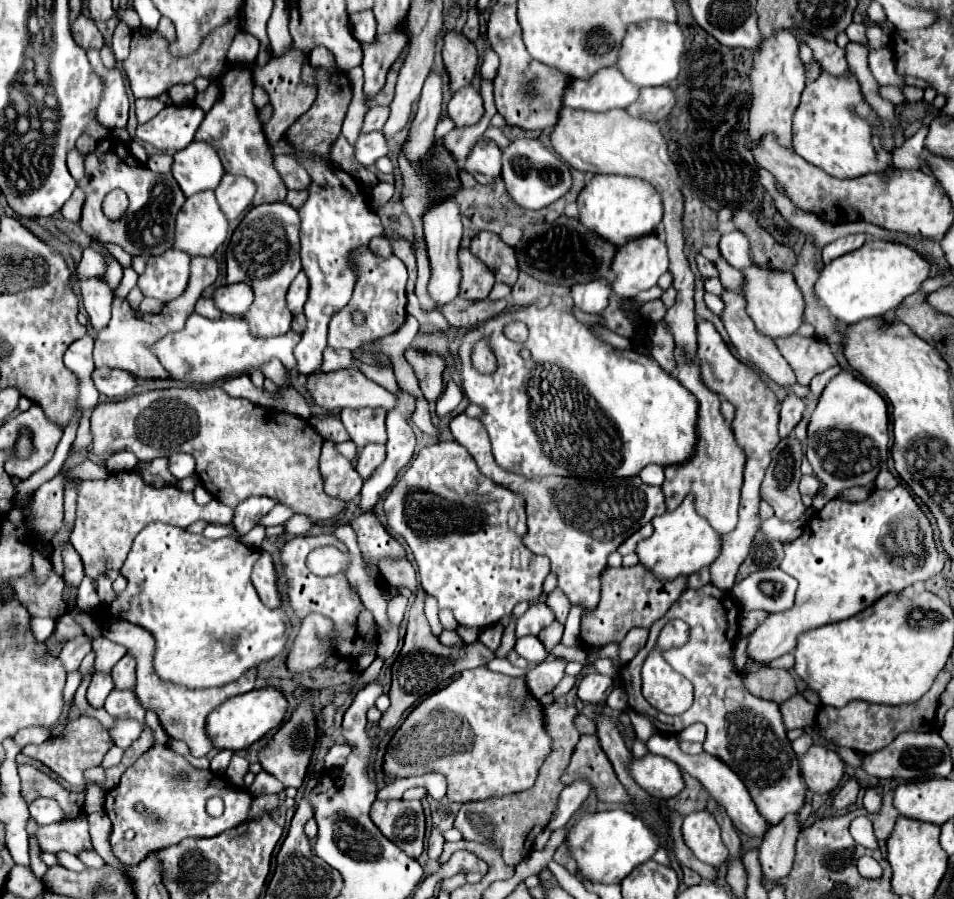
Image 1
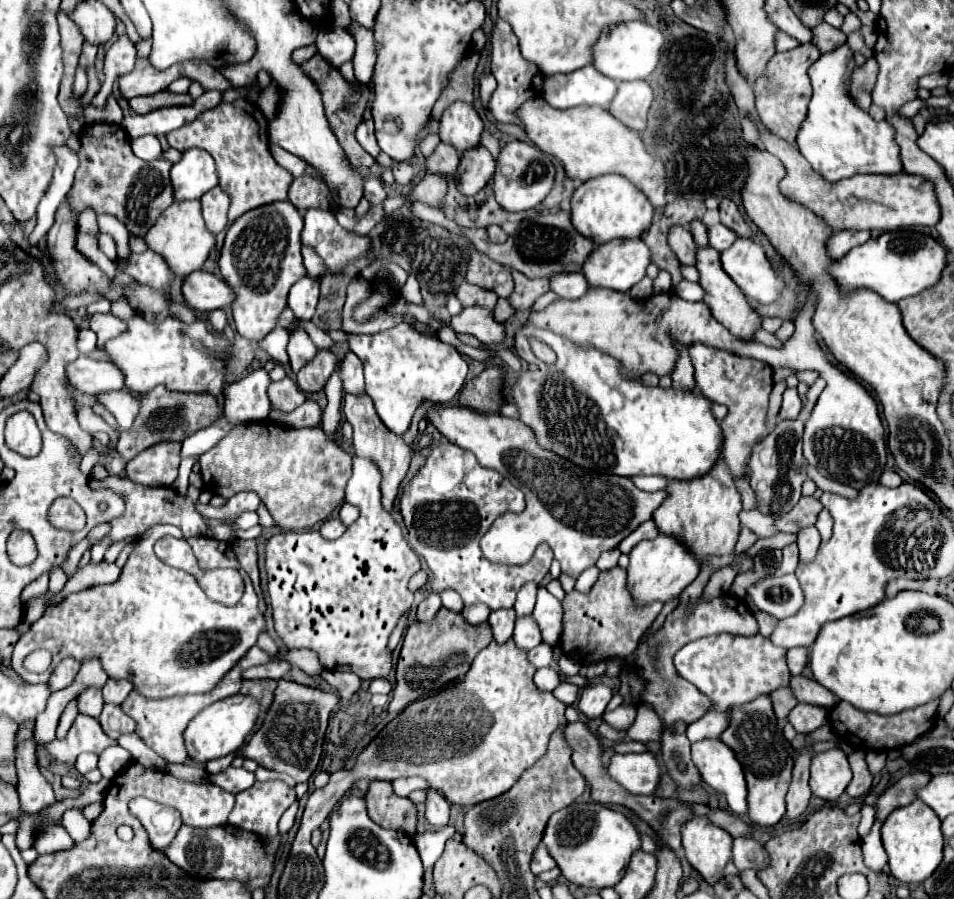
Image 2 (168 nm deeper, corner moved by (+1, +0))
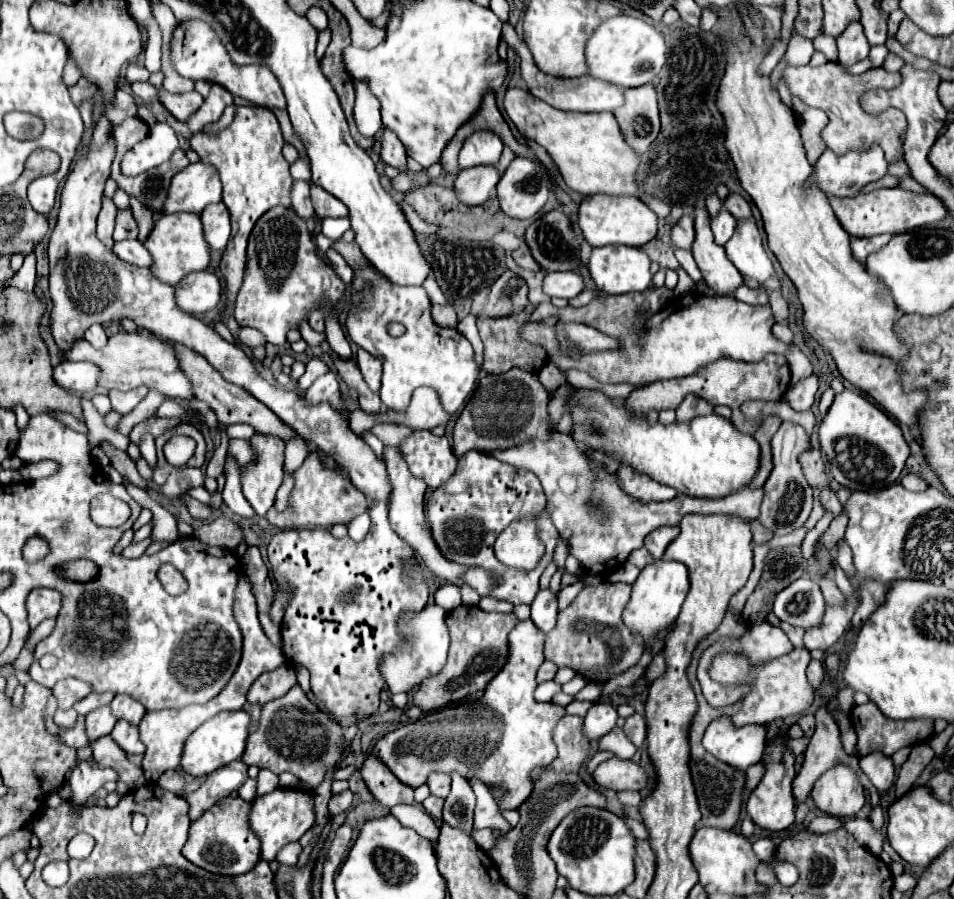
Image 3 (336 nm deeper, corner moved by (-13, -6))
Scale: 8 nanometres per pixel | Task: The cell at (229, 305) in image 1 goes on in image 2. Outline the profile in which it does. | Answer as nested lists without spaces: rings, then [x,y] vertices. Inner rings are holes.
[[[192,272],[182,286],[186,304],[194,310],[212,312],[218,308],[232,306],[236,300],[236,292],[222,278],[208,272]]]

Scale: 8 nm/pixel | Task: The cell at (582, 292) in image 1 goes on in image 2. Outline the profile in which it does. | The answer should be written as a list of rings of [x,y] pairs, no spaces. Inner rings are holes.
[[[574,272],[570,276],[552,276],[550,278],[550,288],[560,296],[560,298],[566,298],[566,300],[578,300],[582,298],[590,284],[588,280],[584,278],[584,274],[580,272]]]

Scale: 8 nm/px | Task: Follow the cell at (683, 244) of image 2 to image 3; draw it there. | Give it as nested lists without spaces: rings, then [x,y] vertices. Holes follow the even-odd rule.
[[[684,214],[674,226],[672,226],[672,244],[684,250],[690,250],[692,246],[692,238],[694,238],[694,226],[692,226],[692,216]]]

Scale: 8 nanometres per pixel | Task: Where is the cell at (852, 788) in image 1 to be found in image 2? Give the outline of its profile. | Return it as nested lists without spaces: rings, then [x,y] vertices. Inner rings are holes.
[[[856,750],[854,754],[850,754],[848,762],[850,762],[850,768],[852,768],[854,776],[852,776],[852,782],[846,788],[846,794],[850,798],[860,798],[860,796],[864,796],[870,790],[872,774],[868,772],[868,766],[864,762],[864,752]]]

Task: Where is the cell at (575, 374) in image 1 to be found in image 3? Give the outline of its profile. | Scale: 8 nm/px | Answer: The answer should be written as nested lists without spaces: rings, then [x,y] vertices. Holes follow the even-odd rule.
[[[584,388],[566,410],[574,412],[572,438],[580,446],[600,450],[616,464],[630,464],[652,480],[678,490],[678,494],[724,498],[748,486],[760,468],[760,444],[756,438],[740,432],[730,420],[716,414],[694,418],[688,424],[652,426],[646,418],[632,416],[624,406],[610,404],[604,392]]]

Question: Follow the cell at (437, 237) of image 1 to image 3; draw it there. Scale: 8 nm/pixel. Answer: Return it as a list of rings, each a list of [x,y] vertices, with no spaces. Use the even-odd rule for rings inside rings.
[[[469,314],[458,323],[457,330],[471,343],[474,350],[474,360],[477,366],[480,367],[484,361],[484,346],[479,337],[476,318]]]

